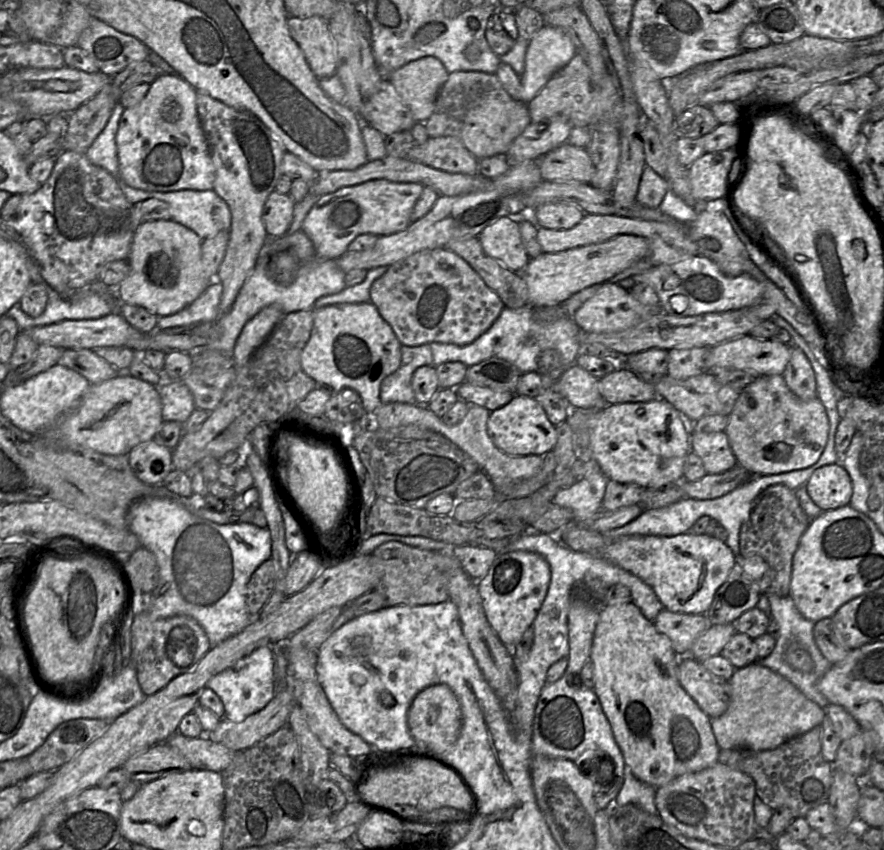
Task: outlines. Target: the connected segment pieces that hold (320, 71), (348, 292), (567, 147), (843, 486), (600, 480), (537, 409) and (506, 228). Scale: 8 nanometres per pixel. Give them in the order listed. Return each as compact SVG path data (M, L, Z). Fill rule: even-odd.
M319 16L288 17L291 37L302 50L306 62L318 79L336 74L336 53L327 20Z
M380 266L368 270L365 279L354 286L346 286L337 294L327 295L317 299L314 309L341 303L365 303L370 301L370 289L374 281L380 278L388 270L387 266Z
M564 143L538 158L543 181L590 183L595 168L586 148Z
M841 460L816 469L805 483L812 501L822 510L833 510L850 503L852 482Z
M602 472L592 473L571 487L560 489L552 502L570 509L575 522L585 521L601 509L607 480Z
M519 394L490 413L487 429L493 443L511 456L544 456L554 448L557 441L555 426L548 420L543 407L534 398Z
M501 217L477 236L485 253L515 272L522 272L529 262L516 217Z

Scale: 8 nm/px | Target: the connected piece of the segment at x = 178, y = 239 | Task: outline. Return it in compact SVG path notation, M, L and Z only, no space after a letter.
M172 219L140 223L127 258L129 273L117 288L119 303L141 306L158 317L186 308L211 284L202 264L201 244L194 231Z

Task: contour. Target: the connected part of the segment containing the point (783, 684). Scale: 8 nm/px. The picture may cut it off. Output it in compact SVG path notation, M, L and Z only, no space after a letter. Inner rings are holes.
M757 661L735 669L729 679L731 699L728 709L719 717L710 718L713 734L720 749L744 748L751 750L774 749L785 741L822 724L826 709L807 698L792 682Z

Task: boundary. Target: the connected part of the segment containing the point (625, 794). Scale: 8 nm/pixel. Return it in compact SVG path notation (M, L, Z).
M625 765L624 782L613 801L614 806L633 804L651 814L657 814L655 805L655 787L637 779Z

